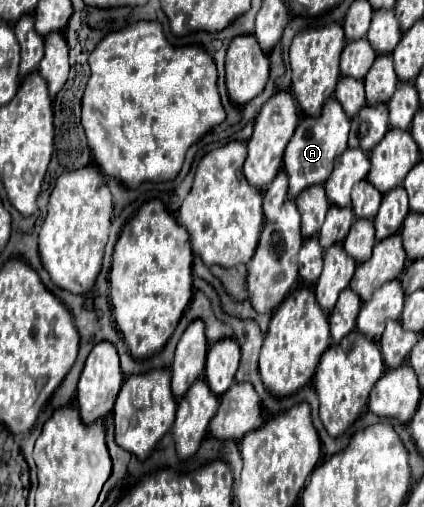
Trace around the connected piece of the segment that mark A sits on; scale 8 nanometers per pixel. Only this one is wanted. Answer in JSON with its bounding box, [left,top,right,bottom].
[283,98,349,198]

